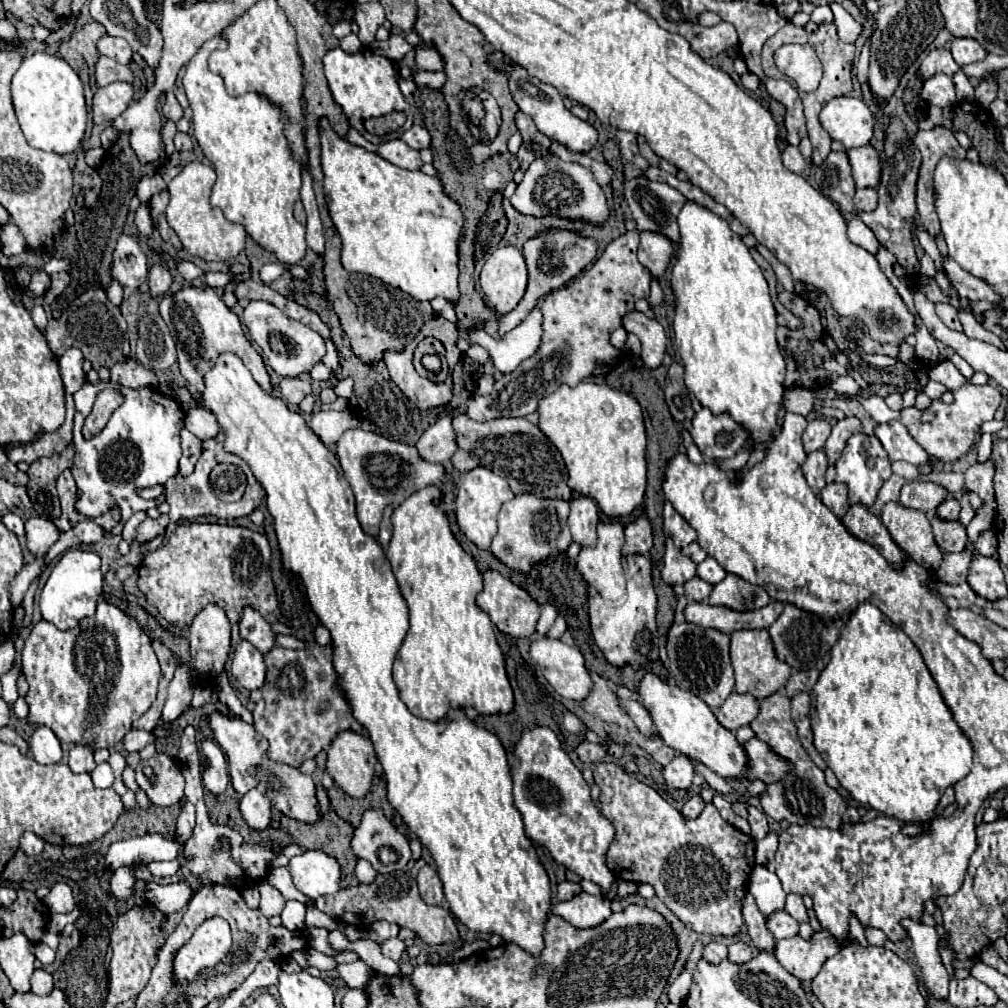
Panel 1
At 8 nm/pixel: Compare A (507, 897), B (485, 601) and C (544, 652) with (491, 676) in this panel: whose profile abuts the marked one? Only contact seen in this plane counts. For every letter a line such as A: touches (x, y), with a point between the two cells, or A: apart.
A: touches (401, 646)
B: touches (479, 605)
C: apart

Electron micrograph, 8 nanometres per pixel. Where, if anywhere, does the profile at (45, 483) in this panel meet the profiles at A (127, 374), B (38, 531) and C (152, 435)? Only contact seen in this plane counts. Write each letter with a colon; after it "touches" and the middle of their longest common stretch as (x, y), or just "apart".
A: apart
B: touches (44, 516)
C: touches (74, 454)

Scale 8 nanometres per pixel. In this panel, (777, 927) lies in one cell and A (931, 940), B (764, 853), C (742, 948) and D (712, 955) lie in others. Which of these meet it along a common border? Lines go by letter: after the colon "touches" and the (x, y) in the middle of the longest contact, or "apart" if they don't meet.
A: apart
B: apart
C: apart
D: apart

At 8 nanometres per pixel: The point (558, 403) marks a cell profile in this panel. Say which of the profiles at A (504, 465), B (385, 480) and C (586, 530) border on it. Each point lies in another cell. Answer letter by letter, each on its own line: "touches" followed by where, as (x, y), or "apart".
A: touches (559, 453)
B: apart
C: touches (594, 500)

